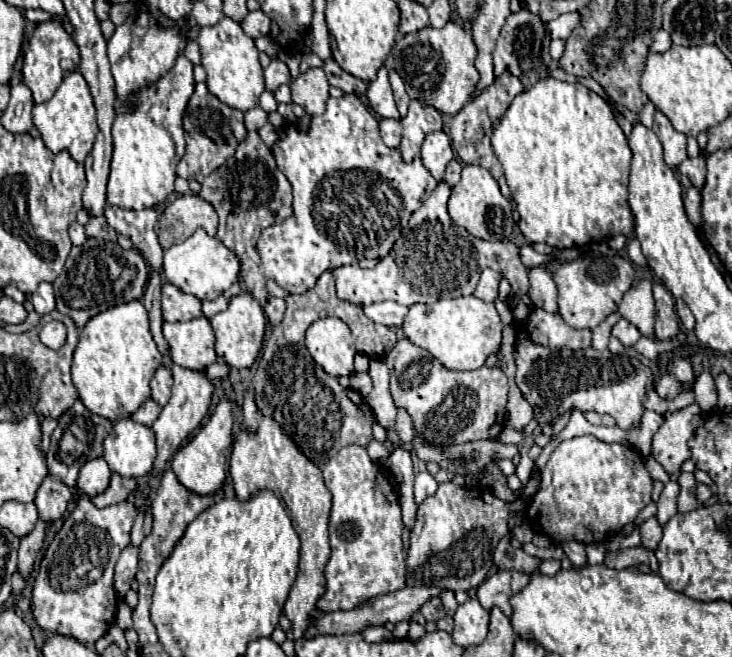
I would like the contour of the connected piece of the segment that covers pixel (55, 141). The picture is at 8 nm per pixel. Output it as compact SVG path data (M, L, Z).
M73 71L71 75L67 75L49 101L33 107L33 123L39 129L41 139L47 145L47 149L51 149L53 153L67 151L67 153L71 153L71 157L75 161L79 161L79 163L85 161L99 129L97 129L95 107L93 107L93 99L91 99L87 81L83 79L83 75L79 71Z

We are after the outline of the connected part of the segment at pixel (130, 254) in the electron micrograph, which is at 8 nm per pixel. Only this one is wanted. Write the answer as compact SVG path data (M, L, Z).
M87 237L83 245L71 249L63 273L55 279L53 291L57 311L71 317L79 329L95 315L135 299L141 299L149 281L151 267L137 249L123 249L119 243Z

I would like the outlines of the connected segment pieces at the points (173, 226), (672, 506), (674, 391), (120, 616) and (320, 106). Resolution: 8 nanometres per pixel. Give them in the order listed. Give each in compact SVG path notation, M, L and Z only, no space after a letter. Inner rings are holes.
M187 193L177 197L169 207L165 207L161 217L157 219L155 233L163 249L169 249L171 245L191 237L191 233L195 233L195 229L199 227L205 229L207 235L215 235L217 213L199 195Z
M661 495L657 501L657 521L665 525L677 513L677 495Z
M667 373L667 375L661 375L661 377L657 379L655 391L657 391L657 395L659 395L661 399L671 401L671 399L675 399L675 397L679 395L681 385L675 381L675 377L673 377L673 375L669 375L669 373Z
M119 603L117 615L115 615L115 623L117 623L117 627L121 627L123 631L131 627L131 607L129 607L127 603Z
M321 67L307 69L297 79L291 81L293 103L301 105L307 115L321 115L325 111L325 101L329 97L329 83Z

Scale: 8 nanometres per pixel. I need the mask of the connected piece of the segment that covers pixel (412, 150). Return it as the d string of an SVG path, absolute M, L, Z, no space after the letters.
M411 101L407 117L401 119L403 137L401 137L401 157L403 161L413 161L419 155L421 143L429 131L439 131L443 127L441 113L435 107L423 107L419 101Z

